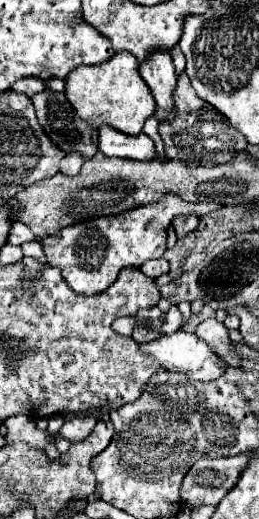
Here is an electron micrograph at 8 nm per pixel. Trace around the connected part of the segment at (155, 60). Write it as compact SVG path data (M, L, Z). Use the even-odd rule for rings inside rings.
M150 52L150 56L140 64L140 76L154 94L158 104L156 116L160 120L170 120L170 116L174 116L172 90L176 86L176 70L170 52Z

